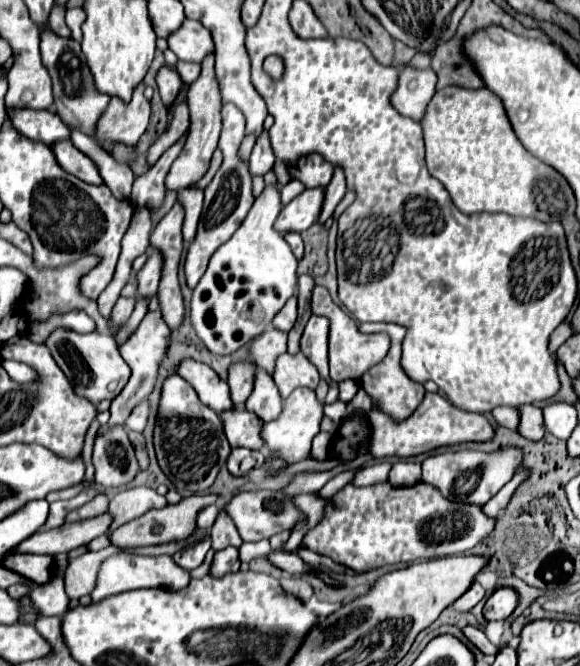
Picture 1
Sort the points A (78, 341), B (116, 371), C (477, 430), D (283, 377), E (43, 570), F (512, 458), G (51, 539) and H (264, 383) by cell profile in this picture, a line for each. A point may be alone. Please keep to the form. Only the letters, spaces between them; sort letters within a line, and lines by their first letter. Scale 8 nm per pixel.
A B
C
D
E
F
G
H

